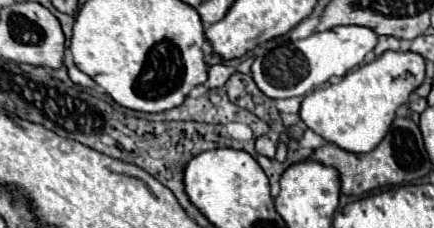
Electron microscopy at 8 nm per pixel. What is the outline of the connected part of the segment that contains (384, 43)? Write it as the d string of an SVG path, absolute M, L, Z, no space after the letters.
M380 36L380 38L378 38L378 46L374 48L374 54L376 54L376 56L382 56L386 50L398 52L400 48L402 48L400 40L392 40L392 36Z

